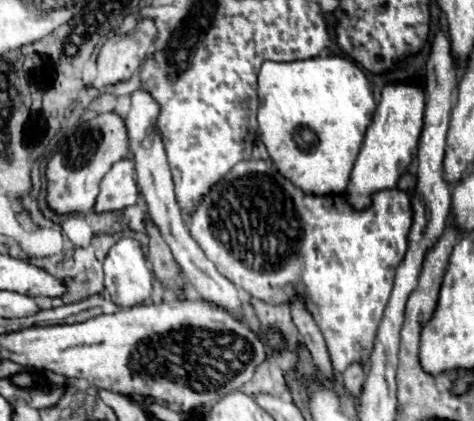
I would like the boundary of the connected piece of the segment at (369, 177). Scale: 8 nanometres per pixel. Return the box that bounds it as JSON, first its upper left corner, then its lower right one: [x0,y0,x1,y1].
[346,85,424,211]

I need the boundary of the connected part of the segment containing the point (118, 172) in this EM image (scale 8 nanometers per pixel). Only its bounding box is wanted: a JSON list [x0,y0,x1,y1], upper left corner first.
[94,159,138,213]

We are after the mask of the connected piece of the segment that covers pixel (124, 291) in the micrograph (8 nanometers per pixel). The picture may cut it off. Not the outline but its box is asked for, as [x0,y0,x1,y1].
[104,239,152,309]

